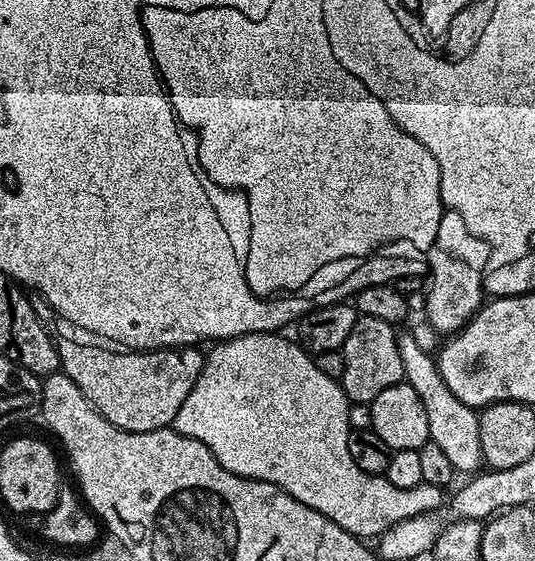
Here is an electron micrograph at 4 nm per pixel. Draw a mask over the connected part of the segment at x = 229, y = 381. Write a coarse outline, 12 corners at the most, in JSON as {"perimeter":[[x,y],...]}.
{"perimeter":[[215,342],[173,430],[366,541],[438,511],[348,453],[305,347]]}

